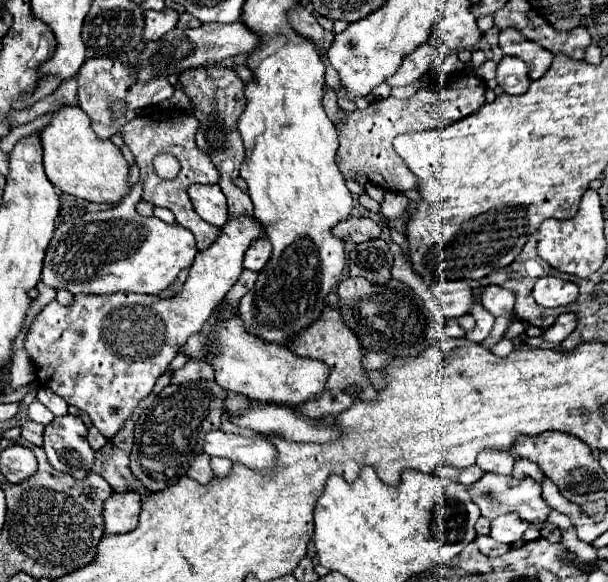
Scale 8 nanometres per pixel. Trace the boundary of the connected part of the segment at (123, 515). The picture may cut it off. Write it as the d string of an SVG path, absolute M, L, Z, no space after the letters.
M114 492L104 502L104 526L106 534L126 534L136 528L140 514L138 492Z

